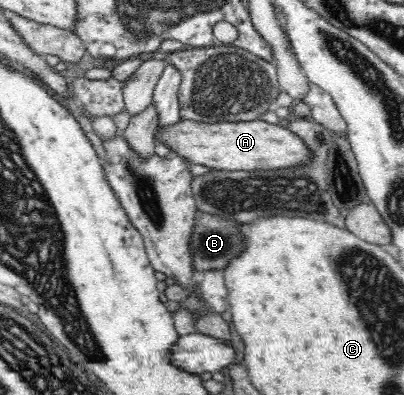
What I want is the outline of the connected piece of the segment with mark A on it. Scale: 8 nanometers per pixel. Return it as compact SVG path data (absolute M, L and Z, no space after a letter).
M180 120L160 128L157 139L194 165L206 165L224 171L267 171L307 166L312 150L301 137L280 124L263 120L205 124Z

